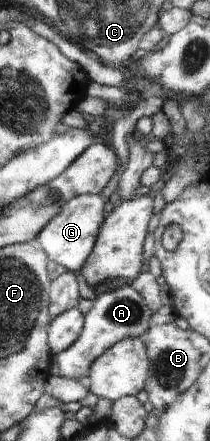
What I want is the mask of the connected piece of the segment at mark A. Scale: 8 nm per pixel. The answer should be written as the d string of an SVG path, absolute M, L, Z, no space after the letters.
M124 285L122 288L107 291L98 296L94 300L93 309L84 317L81 333L75 343L65 351L55 355L60 376L78 382L84 388L90 384L89 370L91 364L117 342L127 338L143 338L152 316L148 303L132 286Z

